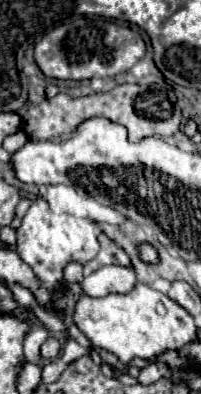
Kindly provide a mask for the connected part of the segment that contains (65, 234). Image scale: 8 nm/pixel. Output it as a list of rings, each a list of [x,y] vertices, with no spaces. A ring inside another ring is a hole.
[[[36,198],[32,202],[32,206],[22,218],[20,228],[16,230],[16,252],[34,270],[42,286],[52,294],[66,292],[64,276],[62,276],[62,270],[66,264],[70,262],[86,264],[98,254],[98,250],[100,250],[98,232],[90,220],[76,218],[70,214],[56,214],[50,210],[48,202],[42,198]]]

